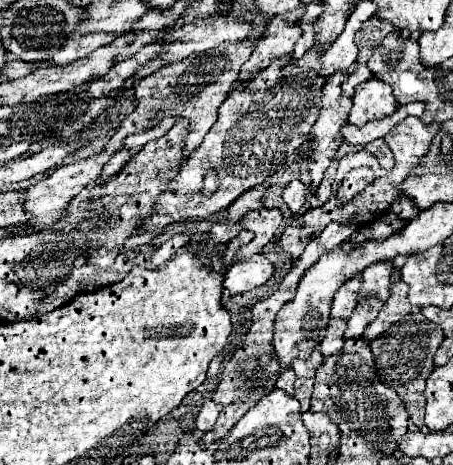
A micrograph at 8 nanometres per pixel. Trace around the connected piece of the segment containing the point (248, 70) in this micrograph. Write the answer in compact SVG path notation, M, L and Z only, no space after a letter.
M274 17L270 21L270 25L264 31L262 41L258 43L258 47L254 49L254 53L250 55L250 59L242 66L238 82L248 81L256 74L256 71L268 67L268 63L272 59L290 55L296 41L302 37L302 27L300 21L290 23L288 19L278 19Z

